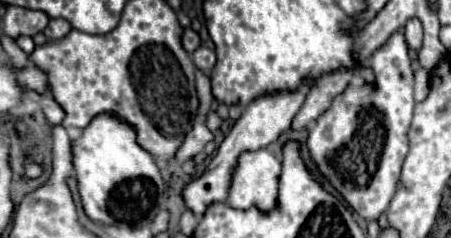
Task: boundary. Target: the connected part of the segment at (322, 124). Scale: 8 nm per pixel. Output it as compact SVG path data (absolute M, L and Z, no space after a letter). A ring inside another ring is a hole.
M393 34L389 42L371 56L377 90L349 84L333 106L311 124L307 148L321 176L327 176L333 190L363 220L379 220L387 210L409 152L409 124L413 118L413 70L405 36ZM363 118L363 120L361 120Z

